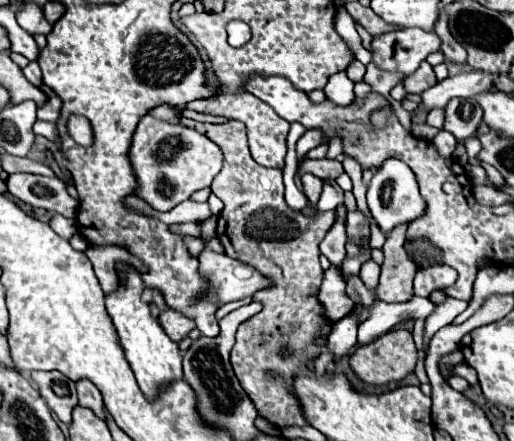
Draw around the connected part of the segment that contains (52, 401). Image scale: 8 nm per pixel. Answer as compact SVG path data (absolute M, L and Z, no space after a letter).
M32 371L30 377L36 383L44 401L48 403L48 407L58 415L58 419L70 423L72 409L78 403L76 383L60 371Z

